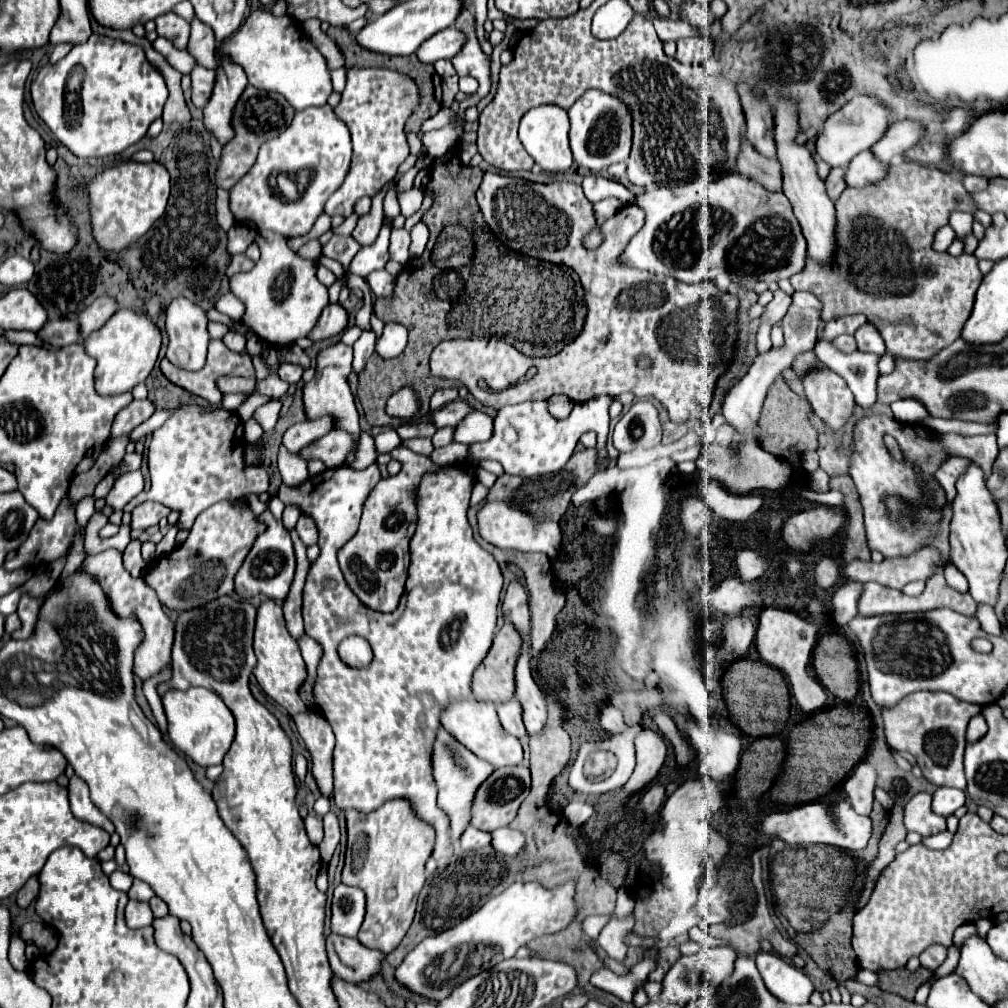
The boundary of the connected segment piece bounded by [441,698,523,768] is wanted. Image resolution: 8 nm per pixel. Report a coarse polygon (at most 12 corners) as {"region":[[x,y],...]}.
{"region":[[453,702],[441,726],[495,768],[523,760],[493,702]]}

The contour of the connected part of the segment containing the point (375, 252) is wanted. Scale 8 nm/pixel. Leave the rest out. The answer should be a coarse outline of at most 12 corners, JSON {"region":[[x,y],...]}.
{"region":[[383,224],[377,240],[363,246],[351,272],[367,278],[389,262],[391,227]]}

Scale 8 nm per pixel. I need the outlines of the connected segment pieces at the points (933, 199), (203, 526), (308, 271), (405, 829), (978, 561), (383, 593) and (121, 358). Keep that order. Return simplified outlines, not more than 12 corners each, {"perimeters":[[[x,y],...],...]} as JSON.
{"perimeters":[[[891,166],[835,202],[839,252],[795,290],[891,356],[961,336],[983,274],[931,248],[961,178]],[[247,498],[201,512],[145,574],[177,612],[233,594],[263,524]],[[277,232],[231,278],[243,322],[273,346],[307,336],[329,304],[317,262]],[[407,798],[347,816],[341,882],[359,942],[389,954],[413,922],[435,828]],[[983,472],[957,480],[951,562],[995,606],[1007,560]],[[398,446],[402,464],[365,502],[339,550],[347,586],[393,612],[407,580],[419,480],[441,470]],[[127,308],[95,330],[99,394],[121,394],[151,374],[163,338]]]}

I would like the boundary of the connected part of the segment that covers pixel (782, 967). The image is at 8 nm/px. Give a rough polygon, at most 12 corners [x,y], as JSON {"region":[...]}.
{"region":[[757,952],[767,990],[787,1004],[807,1004],[813,982],[775,952]]}

